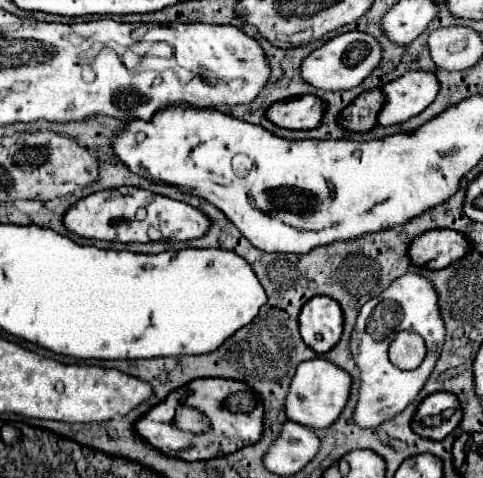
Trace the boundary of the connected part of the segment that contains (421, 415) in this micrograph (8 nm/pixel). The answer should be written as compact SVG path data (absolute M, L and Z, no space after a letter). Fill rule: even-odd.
M440 391L440 393L428 395L418 405L410 427L420 437L440 441L446 435L450 435L458 427L460 421L462 421L462 411L460 411L458 397L454 397L452 393ZM446 409L452 409L454 413L452 415L440 415Z

